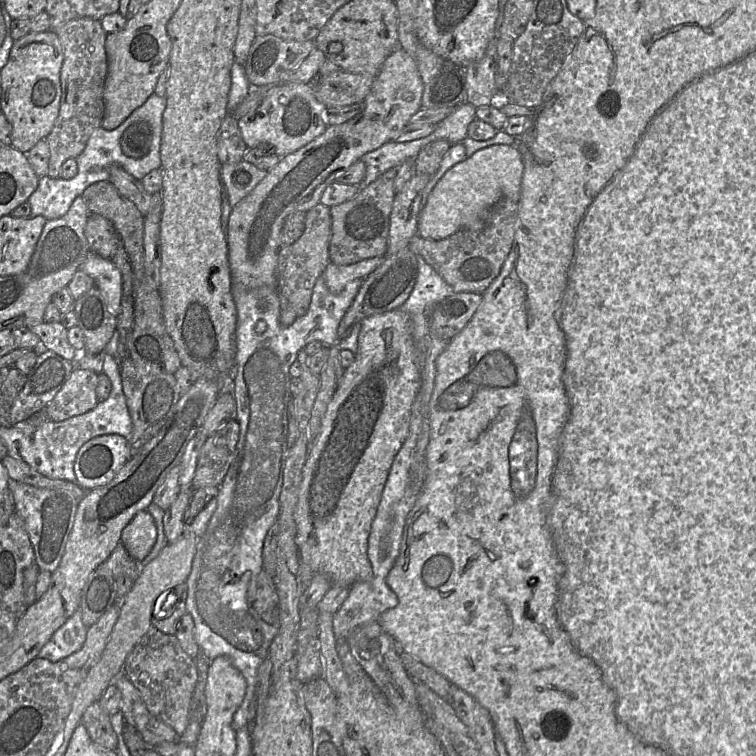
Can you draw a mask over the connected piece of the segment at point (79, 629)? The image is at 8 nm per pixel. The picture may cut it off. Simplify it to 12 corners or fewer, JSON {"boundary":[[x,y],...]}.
{"boundary":[[78,608],[41,648],[38,657],[60,661],[84,644],[88,627]]}

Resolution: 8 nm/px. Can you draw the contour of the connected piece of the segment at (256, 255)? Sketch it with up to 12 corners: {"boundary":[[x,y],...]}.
{"boundary":[[397,47],[359,114],[291,154],[233,207],[233,284],[278,289],[287,217],[307,213],[421,108]]}

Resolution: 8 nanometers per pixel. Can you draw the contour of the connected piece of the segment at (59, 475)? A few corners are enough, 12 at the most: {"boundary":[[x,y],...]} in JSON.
{"boundary":[[117,358],[102,372],[110,394],[94,409],[46,420],[14,459],[48,478],[77,483],[86,442],[105,434],[129,441],[133,422]]}

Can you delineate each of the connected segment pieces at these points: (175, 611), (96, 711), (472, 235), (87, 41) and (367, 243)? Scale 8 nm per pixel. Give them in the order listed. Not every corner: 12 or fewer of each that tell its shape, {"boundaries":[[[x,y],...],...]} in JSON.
{"boundaries":[[[187,584],[155,604],[152,626],[174,635],[187,613]],[[98,701],[85,710],[81,723],[94,743],[116,750],[110,715]],[[501,198],[479,231],[420,236],[454,292],[483,294],[514,241],[519,202]],[[72,19],[58,117],[45,138],[48,175],[84,150],[104,116],[107,33]],[[397,167],[330,207],[330,262],[386,255]]]}

